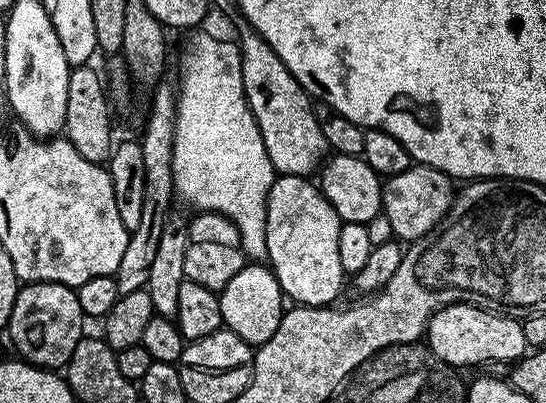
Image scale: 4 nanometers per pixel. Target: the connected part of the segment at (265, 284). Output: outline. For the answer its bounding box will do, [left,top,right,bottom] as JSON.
[218,264,286,348]

